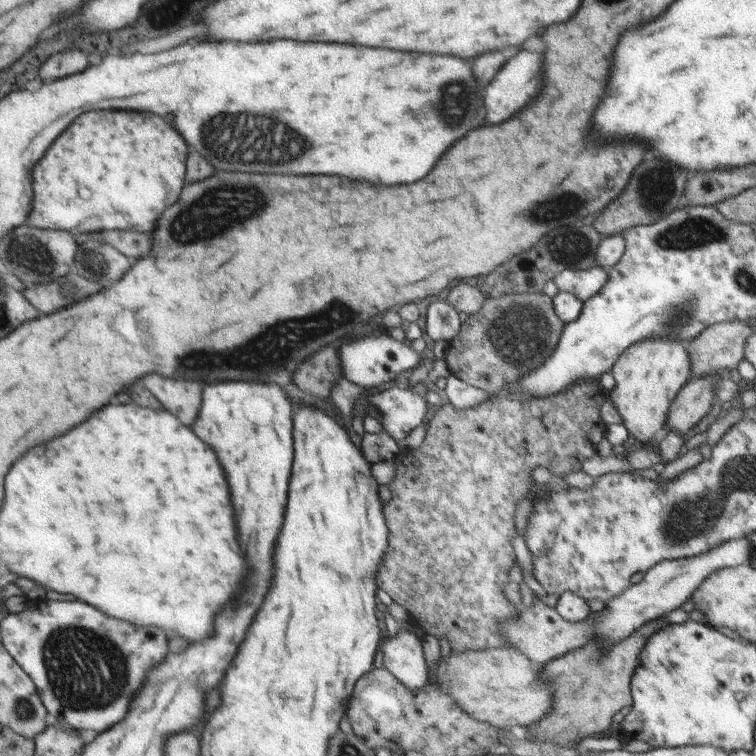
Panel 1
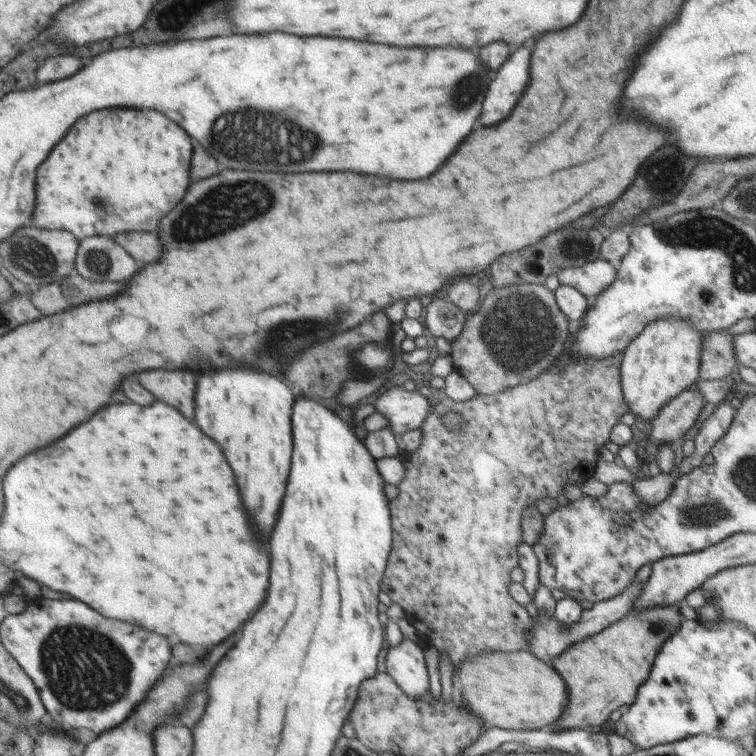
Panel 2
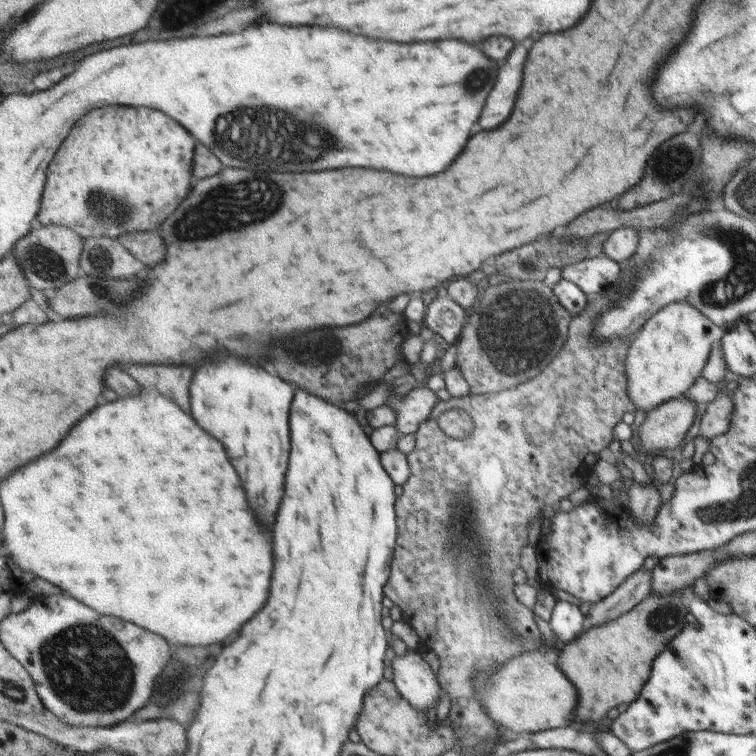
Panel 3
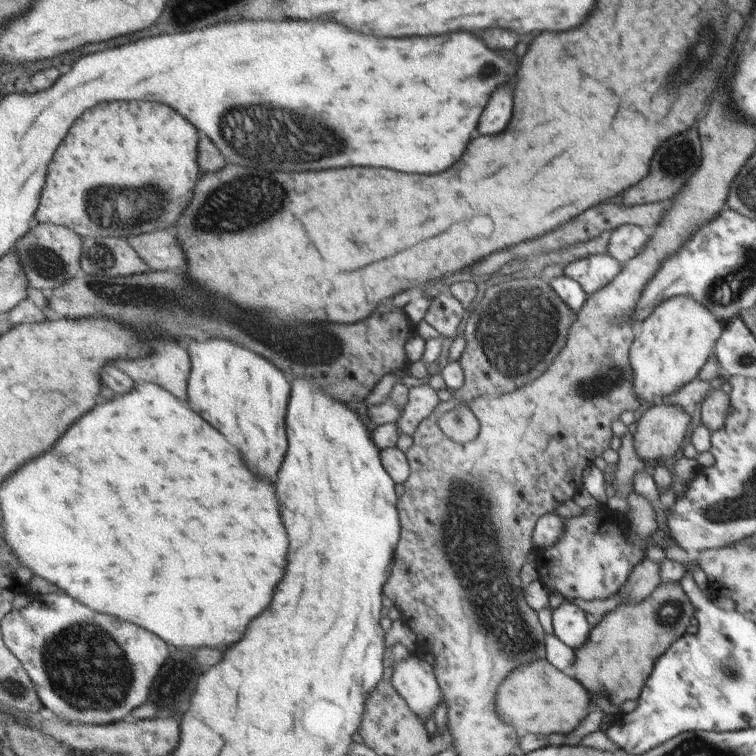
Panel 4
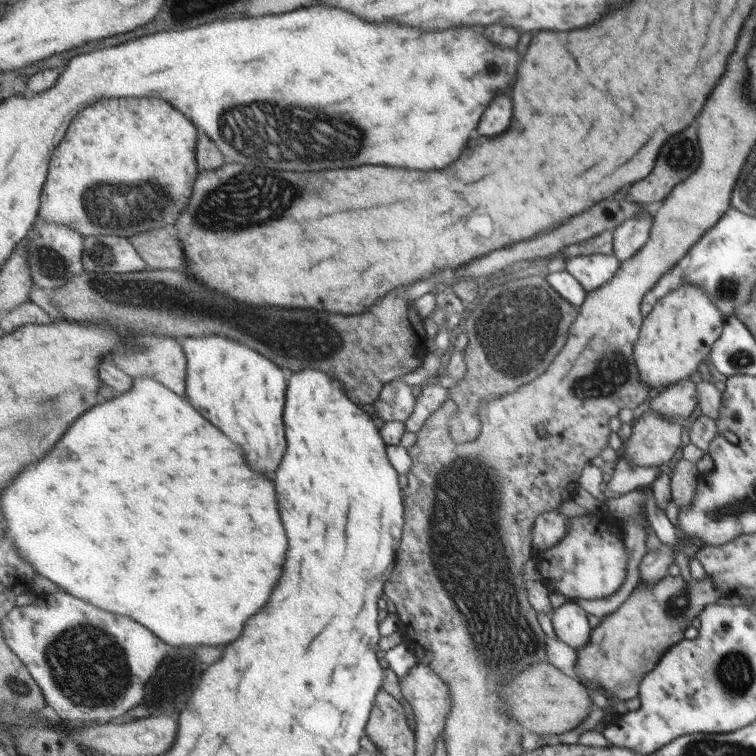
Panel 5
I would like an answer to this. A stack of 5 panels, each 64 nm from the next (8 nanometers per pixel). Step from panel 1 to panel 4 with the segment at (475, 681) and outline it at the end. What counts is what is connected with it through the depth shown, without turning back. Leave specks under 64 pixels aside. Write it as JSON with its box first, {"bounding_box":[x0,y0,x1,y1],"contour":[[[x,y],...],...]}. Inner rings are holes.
{"bounding_box":[495,658,588,734],"contour":[[[546,658],[522,664],[504,678],[495,695],[500,718],[522,733],[568,734],[588,714],[588,692],[583,684],[554,667]],[[536,668],[536,670],[534,670]]]}

